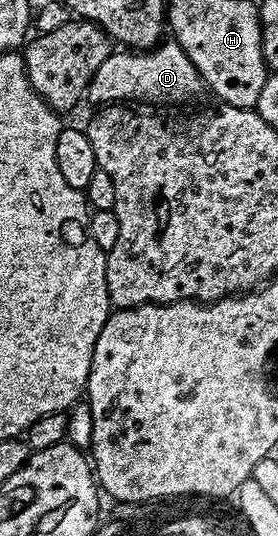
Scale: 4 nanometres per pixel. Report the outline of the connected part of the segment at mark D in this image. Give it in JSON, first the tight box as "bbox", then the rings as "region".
{"bbox":[88,41,203,105],"region":[[[162,41],[148,50],[114,50],[107,61],[99,65],[99,69],[95,69],[95,77],[89,82],[88,102],[93,102],[93,105],[108,105],[146,99],[149,102],[146,104],[149,105],[177,105],[173,103],[195,98],[203,91],[201,74],[194,71],[191,57],[187,57],[181,47],[166,45]]]}

